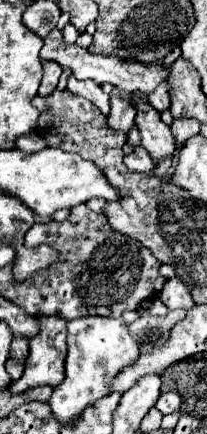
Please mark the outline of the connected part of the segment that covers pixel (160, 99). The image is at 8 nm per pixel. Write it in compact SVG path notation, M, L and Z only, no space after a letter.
M160 84L160 86L158 86L158 88L148 96L148 102L150 102L156 110L160 110L160 112L168 110L168 106L170 106L170 98L168 98L166 84Z

